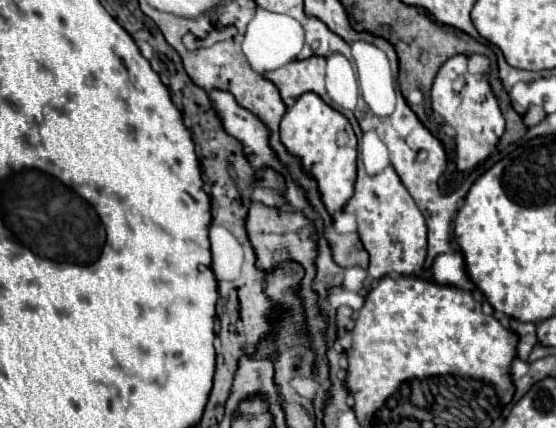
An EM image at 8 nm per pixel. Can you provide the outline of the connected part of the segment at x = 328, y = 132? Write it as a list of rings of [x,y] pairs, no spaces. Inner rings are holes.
[[[301,95],[281,121],[281,143],[289,155],[301,161],[303,171],[317,181],[327,213],[333,215],[343,209],[353,195],[353,175],[357,173],[357,137],[349,121],[317,95]]]

